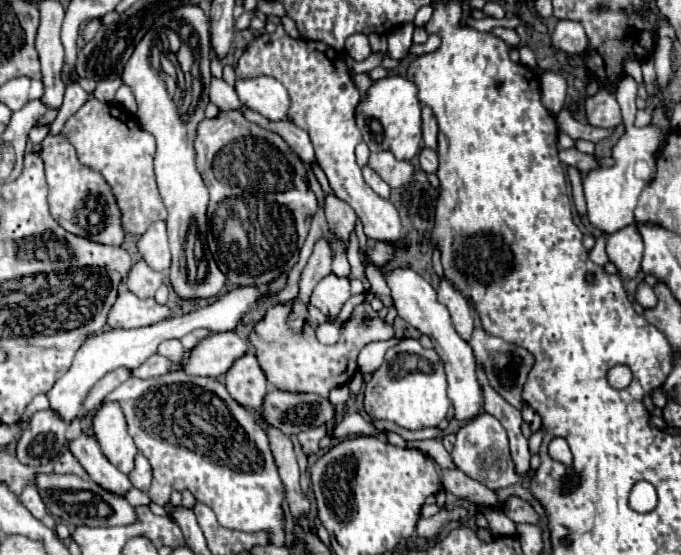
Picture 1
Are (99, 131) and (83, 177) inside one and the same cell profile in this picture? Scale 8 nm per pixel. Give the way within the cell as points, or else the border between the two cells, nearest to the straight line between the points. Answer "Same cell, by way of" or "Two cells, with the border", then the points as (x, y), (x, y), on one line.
Two cells, with the border (61, 134), (74, 146), (80, 163), (83, 163), (88, 169), (99, 173), (104, 178), (108, 187), (110, 187), (112, 195), (116, 198), (121, 217)

